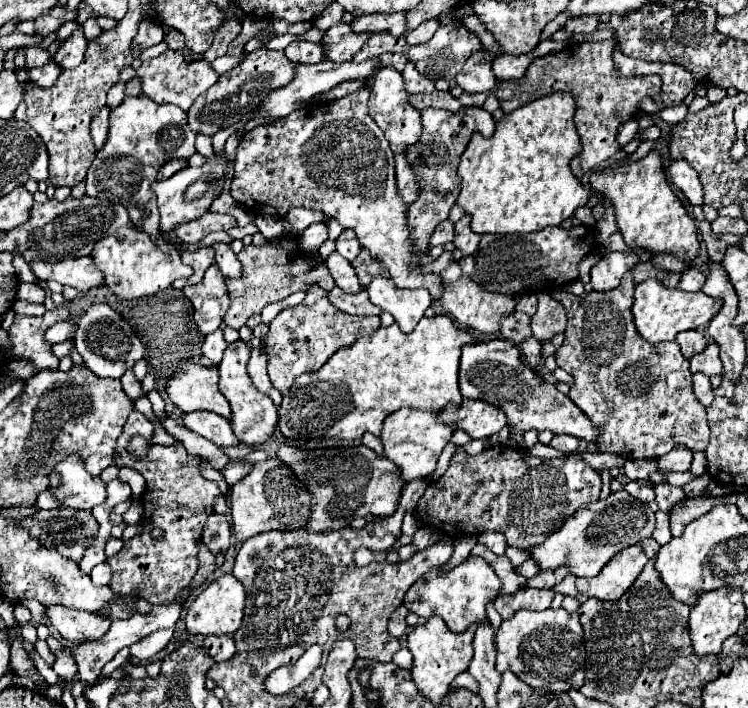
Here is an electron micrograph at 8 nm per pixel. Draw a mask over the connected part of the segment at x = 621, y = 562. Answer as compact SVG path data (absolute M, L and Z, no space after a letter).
M632 545L620 551L604 569L590 579L578 577L576 589L588 597L596 597L600 601L618 601L628 587L636 581L642 567L648 563L640 545Z

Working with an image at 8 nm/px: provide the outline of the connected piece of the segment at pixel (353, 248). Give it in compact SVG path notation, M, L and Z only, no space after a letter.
M348 229L342 231L342 235L336 239L336 251L348 261L356 259L356 255L360 253L360 243L358 243L354 231L348 231Z

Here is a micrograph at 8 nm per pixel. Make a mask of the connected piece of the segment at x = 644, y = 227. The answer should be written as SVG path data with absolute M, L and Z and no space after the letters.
M650 151L644 159L628 163L618 171L594 173L590 185L612 201L618 231L628 247L644 249L652 255L672 253L680 261L694 261L700 251L696 219L688 215L680 199L672 193L662 169L662 159L656 151Z

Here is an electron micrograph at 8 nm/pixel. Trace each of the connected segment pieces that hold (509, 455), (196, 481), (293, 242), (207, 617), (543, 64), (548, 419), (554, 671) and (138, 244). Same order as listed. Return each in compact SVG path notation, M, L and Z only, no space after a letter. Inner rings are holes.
M494 445L478 455L468 455L462 447L456 447L448 471L426 487L414 509L414 515L422 525L436 527L452 537L500 531L506 535L510 547L528 551L532 545L540 545L540 541L560 529L568 515L576 513L586 503L598 501L600 487L600 473L590 469L578 455L570 455L566 459L538 459L530 455L528 449L508 445Z
M132 411L130 413L130 417L128 417L128 421L126 421L126 425L124 425L124 431L122 431L122 435L120 435L120 439L118 439L118 443L116 443L116 451L120 451L120 461L116 463L118 467L122 467L122 465L126 465L126 467L132 467L132 469L136 469L136 471L140 471L142 475L144 475L144 479L146 479L146 489L144 489L144 493L142 493L142 507L144 507L144 523L146 525L150 525L150 527L158 527L158 529L162 529L162 537L160 539L154 539L154 537L150 537L148 535L148 529L142 533L142 535L138 535L138 537L132 537L132 539L128 539L128 541L124 541L124 547L114 555L114 557L110 557L110 559L106 559L104 563L112 569L112 581L110 581L110 589L112 591L116 591L116 593L122 593L122 595L128 595L128 593L140 593L140 597L142 599L146 599L148 603L168 603L168 601L172 601L174 597L176 597L176 593L182 589L182 587L186 587L190 581L192 581L192 577L196 575L196 569L198 569L198 559L196 559L196 553L198 553L198 541L200 541L200 535L202 535L202 527L204 527L204 523L206 523L206 517L212 513L212 505L214 505L214 497L218 497L220 495L220 491L218 491L218 485L216 483L212 483L212 481L208 481L208 479L204 479L202 475L200 475L200 471L198 471L198 461L200 461L200 457L192 457L192 455L188 455L186 453L186 449L184 449L184 445L182 443L176 443L176 445L172 445L172 447L162 447L162 445L152 445L150 443L150 439L152 439L152 433L154 433L154 427L152 427L152 423L150 423L150 419L146 417L146 415L142 415L140 411ZM132 437L144 437L150 445L148 445L148 453L146 453L146 457L134 457L126 447L128 447L128 443L130 443L130 439Z
M284 235L278 239L266 241L260 247L250 243L238 253L238 259L244 267L244 277L226 279L230 307L223 319L228 327L234 327L234 329L240 329L242 325L246 325L248 317L254 313L260 313L268 303L282 301L296 291L306 291L310 285L320 285L324 291L332 291L336 285L325 263L312 263L308 258L308 253L304 255L304 251L300 249L298 235Z
M222 575L214 579L188 607L186 611L186 629L190 635L232 635L244 617L246 591L234 575Z
M614 41L572 43L558 53L548 53L544 57L536 57L520 81L504 81L496 89L500 107L506 113L522 107L528 101L544 97L544 95L552 95L558 91L572 93L572 97L576 101L576 121L574 123L576 123L580 143L582 143L582 151L570 161L570 169L576 179L582 179L586 171L602 165L604 161L608 161L610 157L614 157L622 151L622 145L618 145L618 141L616 141L618 129L626 121L634 119L634 115L640 111L642 99L646 99L646 97L656 99L662 91L660 89L662 81L658 75L620 77L612 67L614 65L612 63L612 45L614 45Z
M494 339L488 343L464 345L462 357L460 357L460 391L462 391L462 397L466 397L466 399L480 399L480 401L486 401L486 403L502 409L508 417L510 431L516 435L534 429L538 433L540 431L550 431L554 435L566 433L566 435L574 435L578 439L590 441L590 443L596 441L596 427L592 425L592 421L588 421L588 417L584 417L584 413L580 413L580 409L576 409L576 405L570 401L570 397L560 393L556 389L556 385L544 381L538 373L534 373L534 369L524 361L520 349L516 345L512 345L512 341Z
M522 609L520 613L514 613L510 619L502 621L494 645L496 645L496 669L500 673L512 671L520 681L524 681L534 689L568 691L578 689L584 683L586 651L578 613L566 613L564 609L558 611Z
M122 227L116 233L100 239L92 251L94 265L104 273L104 285L120 299L142 299L158 291L164 291L178 277L190 277L193 270L180 261L180 253L174 243L164 237L156 241L150 239L144 231L140 233L134 227Z

